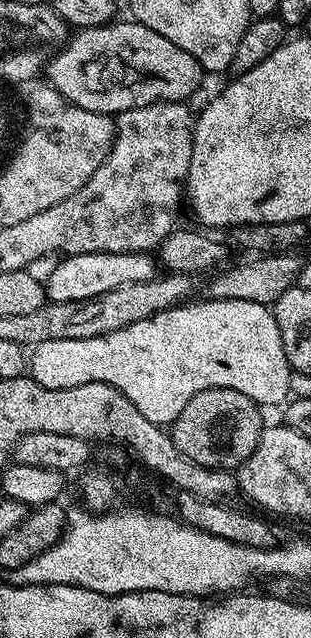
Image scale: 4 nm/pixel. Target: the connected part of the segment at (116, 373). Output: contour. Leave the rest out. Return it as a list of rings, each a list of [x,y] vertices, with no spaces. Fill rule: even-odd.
[[[251,300],[204,301],[193,302],[190,306],[187,306],[188,304],[175,305],[170,310],[159,312],[147,320],[139,320],[139,324],[131,324],[127,328],[119,328],[119,332],[111,332],[107,336],[88,338],[87,340],[47,340],[43,344],[32,347],[31,353],[27,358],[28,377],[34,378],[39,384],[43,384],[43,388],[75,388],[79,384],[105,382],[108,386],[113,386],[117,389],[123,396],[127,396],[127,400],[131,400],[131,404],[135,404],[135,408],[139,408],[139,412],[143,412],[143,416],[147,416],[147,420],[151,420],[151,424],[162,428],[172,424],[179,416],[179,412],[183,412],[183,408],[187,408],[187,400],[191,400],[191,396],[211,388],[231,388],[235,392],[243,392],[243,396],[247,396],[252,402],[256,402],[262,408],[277,405],[277,407],[280,407],[291,394],[289,391],[291,371],[287,356],[283,352],[283,340],[279,336],[279,324],[275,324],[275,316],[272,309],[269,306],[255,304]]]

